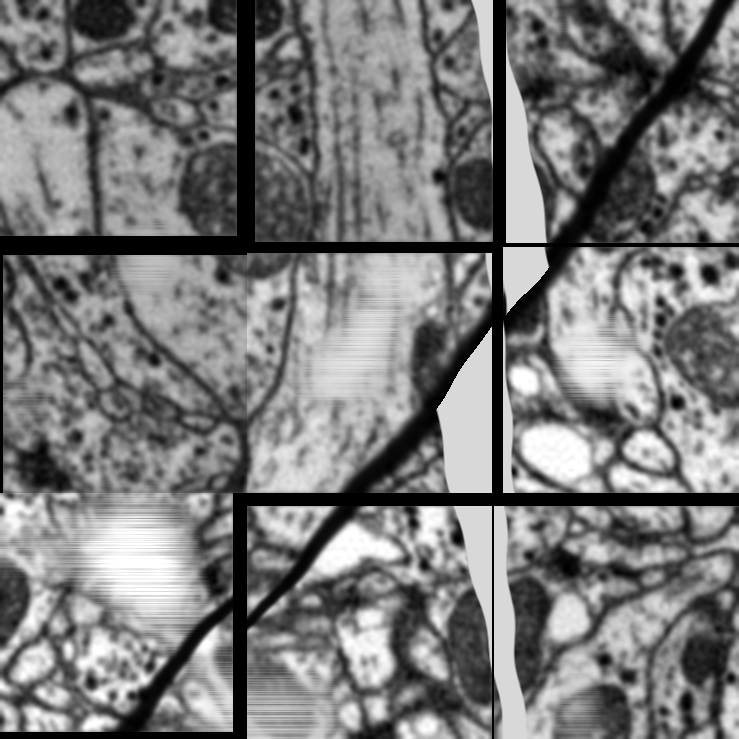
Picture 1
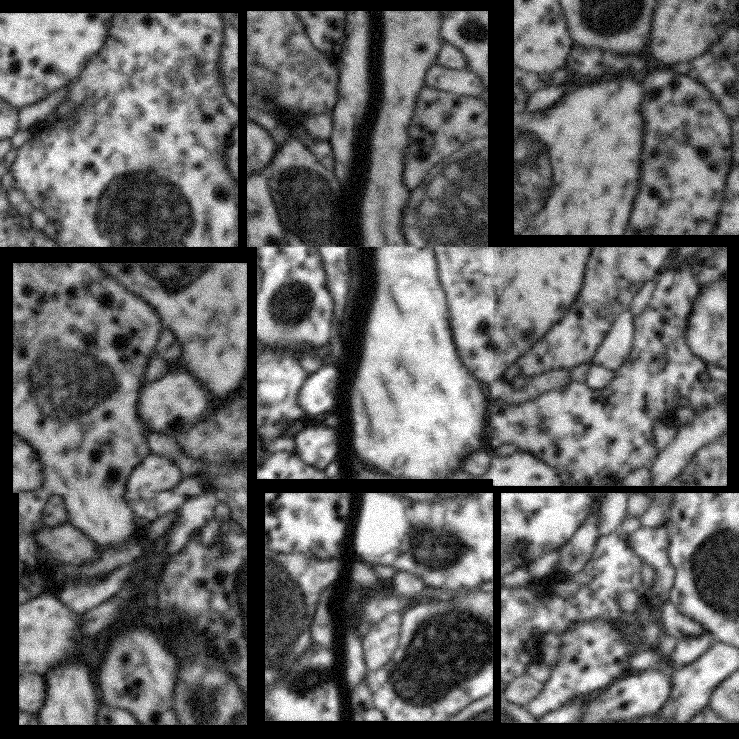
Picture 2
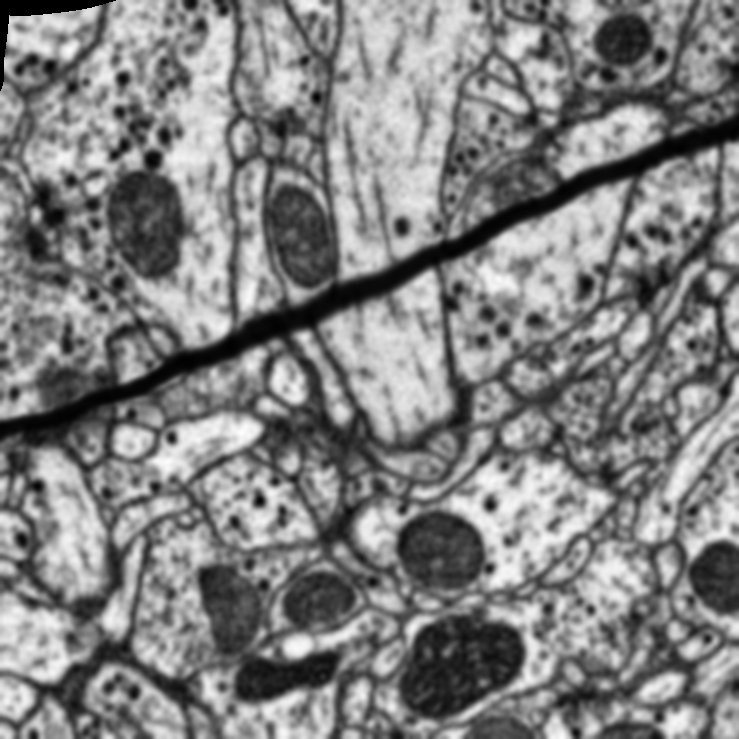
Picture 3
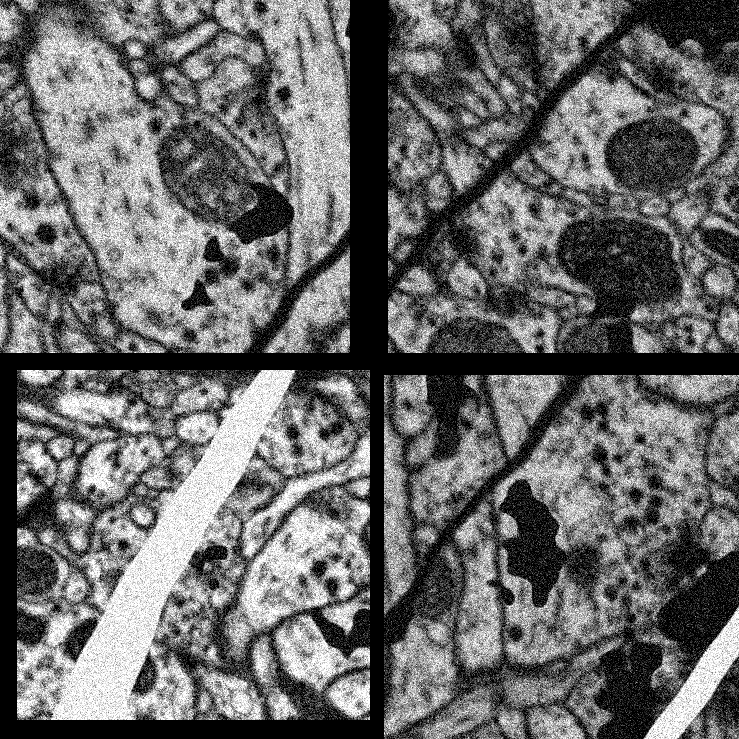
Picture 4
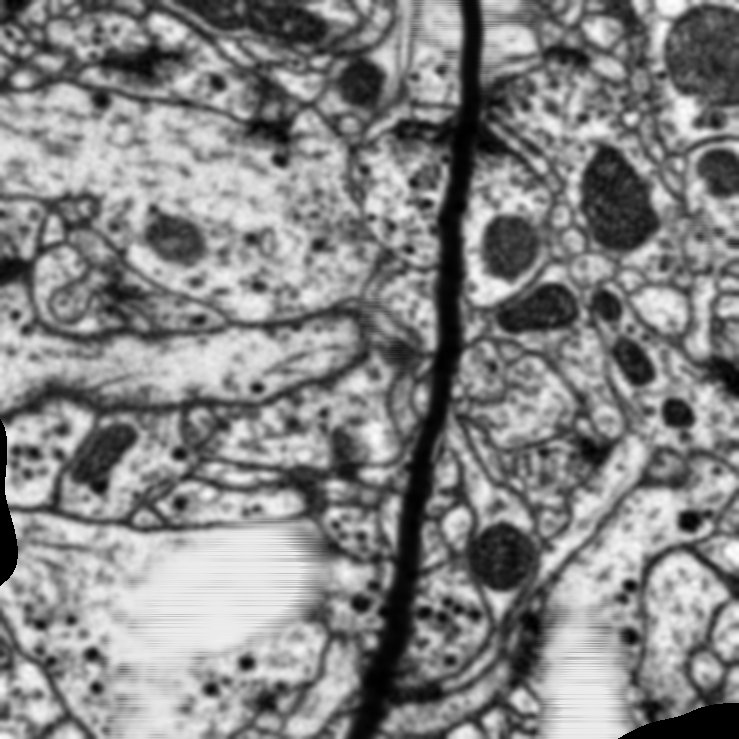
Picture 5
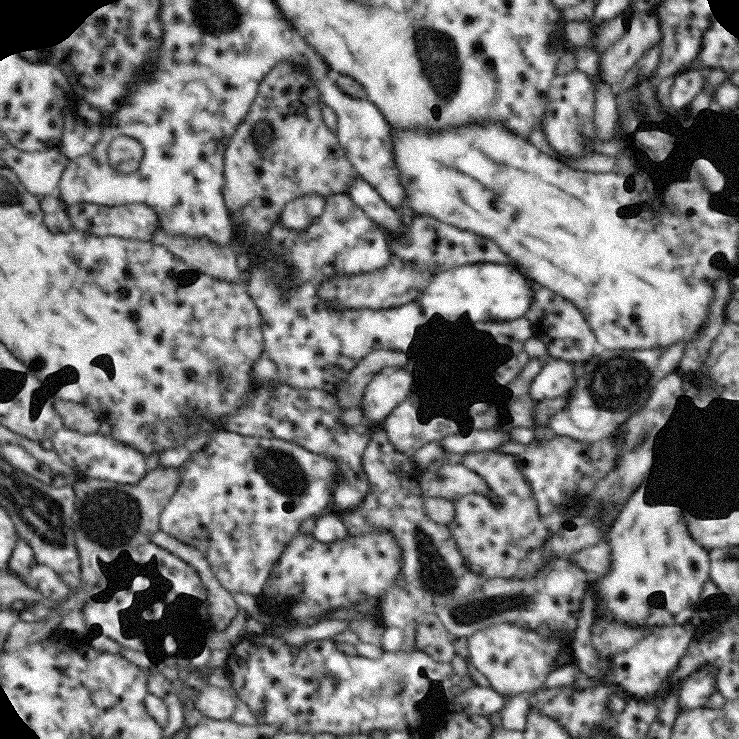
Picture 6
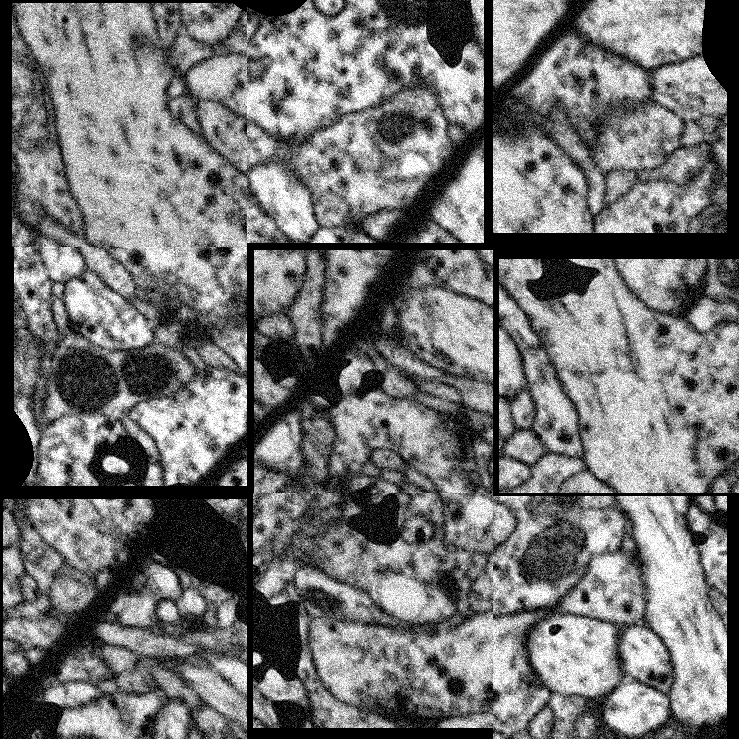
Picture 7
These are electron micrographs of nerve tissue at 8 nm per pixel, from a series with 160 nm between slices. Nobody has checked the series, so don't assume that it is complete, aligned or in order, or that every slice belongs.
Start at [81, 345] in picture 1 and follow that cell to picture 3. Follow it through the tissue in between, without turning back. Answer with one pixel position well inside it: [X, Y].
[635, 335]

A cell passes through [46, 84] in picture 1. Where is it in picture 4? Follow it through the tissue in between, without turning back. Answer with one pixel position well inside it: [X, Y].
[29, 210]

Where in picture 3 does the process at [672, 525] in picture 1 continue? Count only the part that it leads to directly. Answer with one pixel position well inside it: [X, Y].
[182, 449]

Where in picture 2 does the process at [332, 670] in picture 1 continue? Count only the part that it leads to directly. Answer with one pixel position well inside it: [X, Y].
[453, 652]

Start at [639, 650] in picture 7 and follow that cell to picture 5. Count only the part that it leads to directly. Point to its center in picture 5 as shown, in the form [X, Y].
[707, 670]

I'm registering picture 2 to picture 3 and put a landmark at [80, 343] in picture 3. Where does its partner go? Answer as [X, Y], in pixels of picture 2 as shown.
[101, 345]

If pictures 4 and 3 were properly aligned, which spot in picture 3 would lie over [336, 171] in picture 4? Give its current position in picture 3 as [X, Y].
[397, 204]

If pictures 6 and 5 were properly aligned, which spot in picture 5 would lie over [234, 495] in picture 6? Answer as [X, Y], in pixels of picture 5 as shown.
[420, 191]

